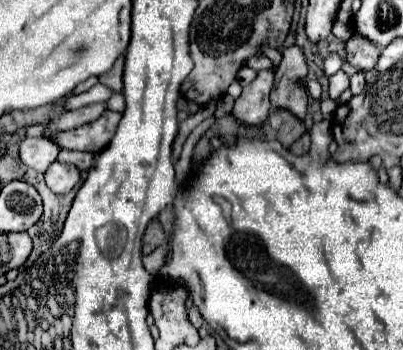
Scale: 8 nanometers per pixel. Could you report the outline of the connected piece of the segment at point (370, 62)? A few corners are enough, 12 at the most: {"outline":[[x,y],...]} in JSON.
{"outline":[[353,34],[345,60],[361,72],[377,64],[379,48]]}

